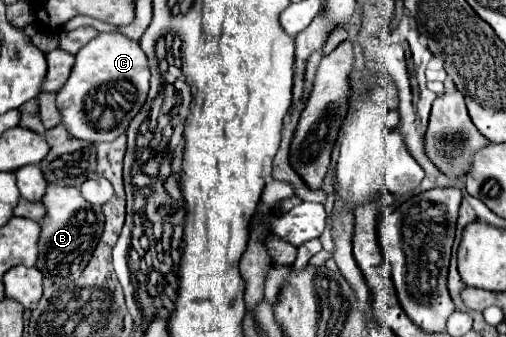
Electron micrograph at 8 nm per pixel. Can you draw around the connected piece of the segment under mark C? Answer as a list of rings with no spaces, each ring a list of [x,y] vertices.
[[[112,30],[112,32],[100,32],[84,48],[80,48],[68,82],[58,90],[56,104],[62,112],[62,122],[72,136],[90,142],[110,142],[126,132],[130,120],[144,106],[148,98],[148,90],[150,90],[150,68],[148,68],[146,52],[142,52],[140,42],[128,38],[118,30]]]

